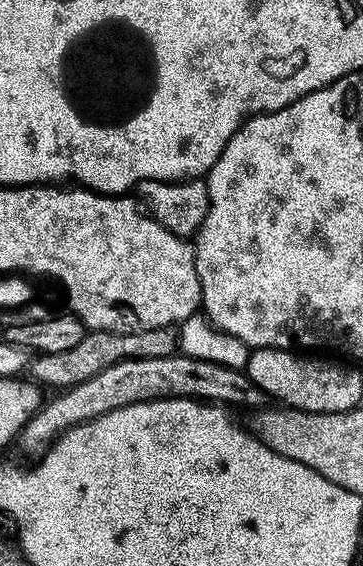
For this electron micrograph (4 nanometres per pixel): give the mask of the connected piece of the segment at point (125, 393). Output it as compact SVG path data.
M175 352L165 355L165 359L125 359L105 367L101 375L93 375L85 383L77 383L62 390L55 398L48 400L38 413L25 423L18 435L17 446L30 459L38 459L50 449L59 434L72 429L83 421L92 421L109 411L117 411L126 405L136 405L142 401L157 401L169 397L194 399L204 403L218 403L223 407L241 405L250 411L258 411L268 404L269 398L253 379L239 367L222 365L196 357L186 357Z

